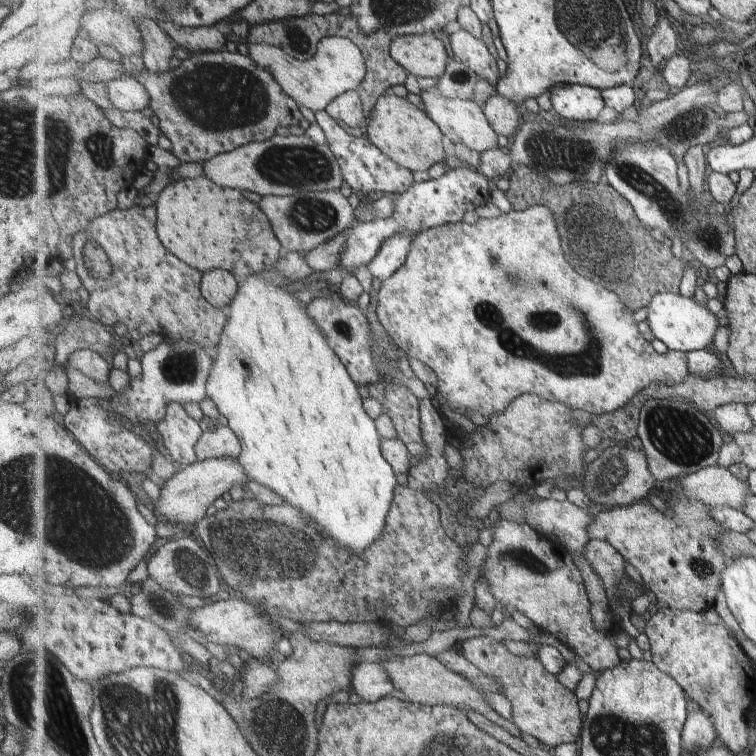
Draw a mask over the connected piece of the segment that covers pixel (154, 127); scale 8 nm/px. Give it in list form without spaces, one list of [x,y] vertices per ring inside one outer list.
[[[115,109],[109,111],[109,118],[114,125],[121,129],[130,129],[139,133],[150,145],[159,144],[162,128],[160,123],[155,124],[151,117],[145,116],[143,112],[122,111]]]

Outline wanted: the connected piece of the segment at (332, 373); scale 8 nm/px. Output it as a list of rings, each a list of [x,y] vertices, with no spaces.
[[[251,274],[240,281],[238,293],[234,296],[227,312],[229,320],[216,347],[214,368],[208,382],[208,397],[228,420],[228,426],[239,437],[242,444],[240,461],[246,468],[250,481],[256,481],[273,490],[283,498],[285,504],[302,510],[302,513],[309,514],[311,520],[317,522],[317,526],[323,526],[323,530],[329,530],[329,534],[335,534],[335,538],[338,538],[344,545],[351,546],[352,549],[360,550],[362,553],[381,536],[389,509],[394,501],[396,488],[399,485],[396,472],[382,453],[383,436],[378,429],[376,420],[371,418],[367,414],[367,410],[363,408],[363,398],[357,390],[357,383],[353,380],[338,352],[330,345],[319,323],[308,313],[308,306],[298,297],[297,293],[291,292],[285,287],[275,286],[258,274]]]

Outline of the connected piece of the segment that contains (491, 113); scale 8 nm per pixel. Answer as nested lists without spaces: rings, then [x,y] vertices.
[[[501,94],[492,95],[483,105],[484,113],[495,132],[509,139],[517,134],[515,132],[518,132],[518,128],[521,126],[521,118],[519,118],[519,110],[516,105],[510,98],[505,98]]]

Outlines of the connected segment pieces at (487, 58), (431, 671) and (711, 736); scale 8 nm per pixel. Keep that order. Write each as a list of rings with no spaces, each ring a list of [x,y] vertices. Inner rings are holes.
[[[464,28],[451,33],[449,40],[455,58],[468,64],[480,78],[487,79],[497,86],[501,80],[499,66],[483,40]]]
[[[418,654],[402,658],[393,659],[381,658],[381,664],[388,670],[393,682],[397,685],[396,690],[401,691],[405,696],[415,703],[422,705],[447,705],[455,706],[466,712],[476,712],[484,716],[487,720],[503,727],[510,735],[520,737],[522,730],[512,719],[505,719],[495,712],[495,708],[487,702],[485,692],[481,687],[475,686],[464,674],[448,667],[436,656],[429,654]]]
[[[699,708],[688,714],[686,724],[682,732],[682,741],[687,751],[698,748],[711,748],[715,745],[719,736],[714,722],[705,711]]]

